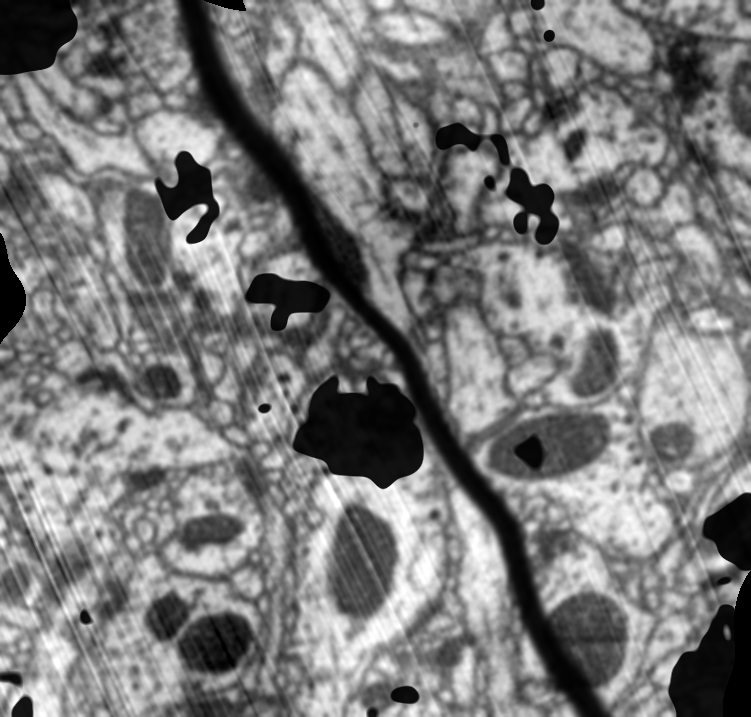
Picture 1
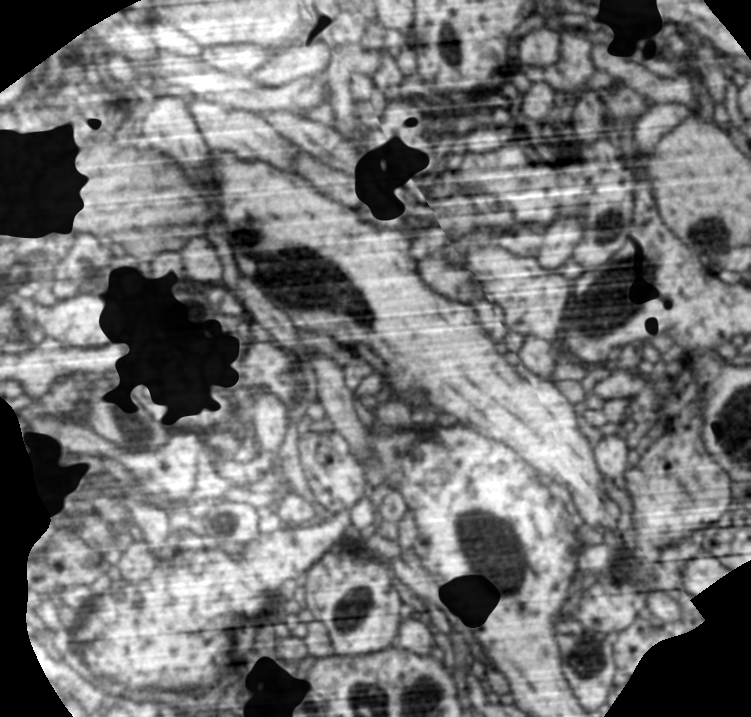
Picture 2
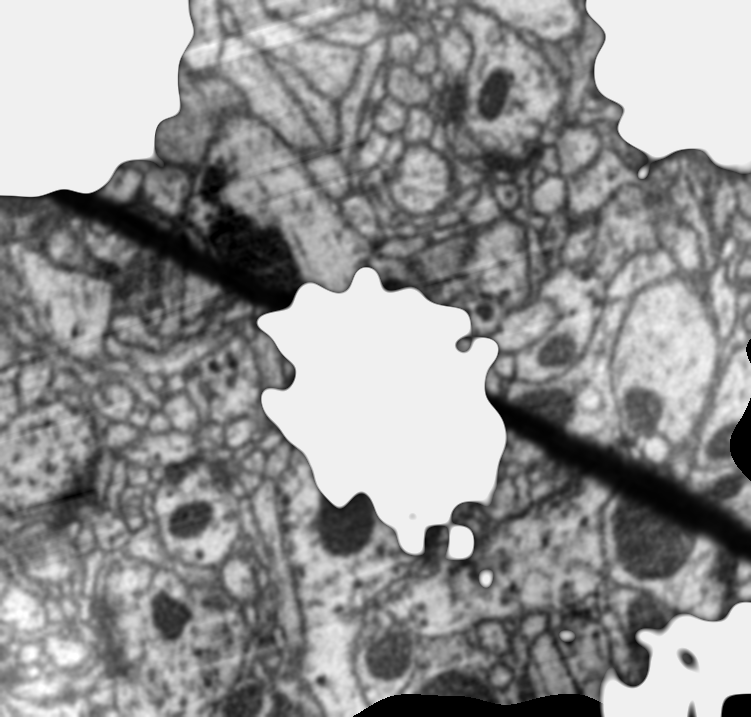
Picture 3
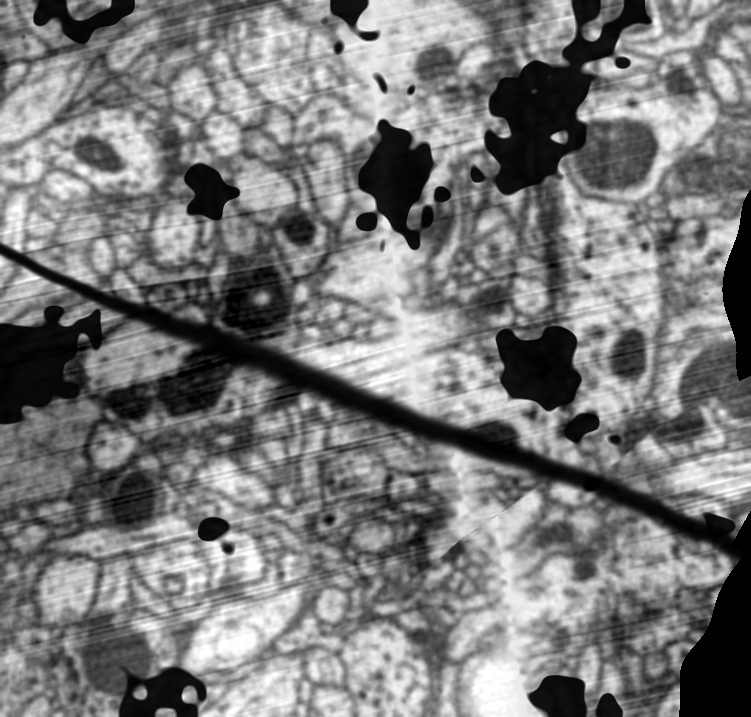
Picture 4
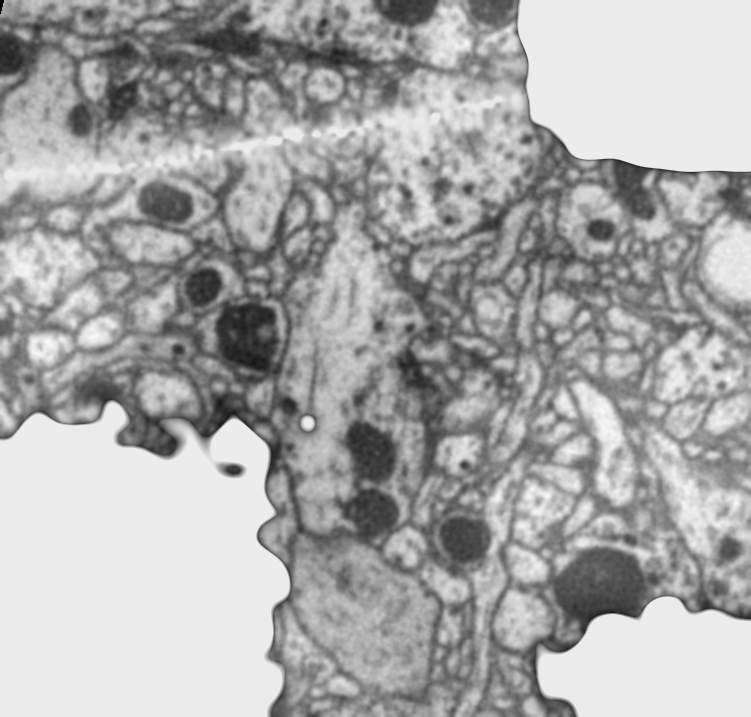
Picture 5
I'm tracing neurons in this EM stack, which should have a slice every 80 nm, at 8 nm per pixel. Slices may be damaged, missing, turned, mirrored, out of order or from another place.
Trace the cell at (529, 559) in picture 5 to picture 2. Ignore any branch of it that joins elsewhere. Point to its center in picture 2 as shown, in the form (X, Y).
(37, 370)

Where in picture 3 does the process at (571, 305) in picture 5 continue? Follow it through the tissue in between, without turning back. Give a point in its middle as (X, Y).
(183, 416)

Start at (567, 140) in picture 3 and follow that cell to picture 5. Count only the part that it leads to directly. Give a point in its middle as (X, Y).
(45, 347)

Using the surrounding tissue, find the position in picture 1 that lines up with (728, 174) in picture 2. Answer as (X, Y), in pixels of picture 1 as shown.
(724, 409)

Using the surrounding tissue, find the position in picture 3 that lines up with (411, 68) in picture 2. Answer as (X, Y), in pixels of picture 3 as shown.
(445, 110)

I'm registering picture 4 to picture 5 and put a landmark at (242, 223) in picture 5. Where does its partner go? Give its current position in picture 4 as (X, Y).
(371, 251)

